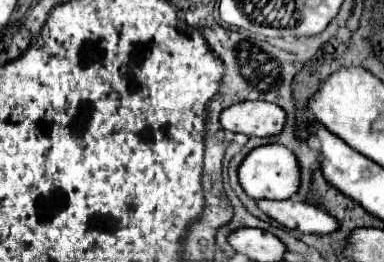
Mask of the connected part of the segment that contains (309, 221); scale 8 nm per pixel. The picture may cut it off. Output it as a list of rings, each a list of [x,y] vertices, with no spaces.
[[[258,201],[260,209],[282,223],[288,229],[296,229],[300,233],[310,235],[328,235],[340,229],[340,221],[332,217],[328,211],[312,205],[312,203],[298,203],[298,201]]]

